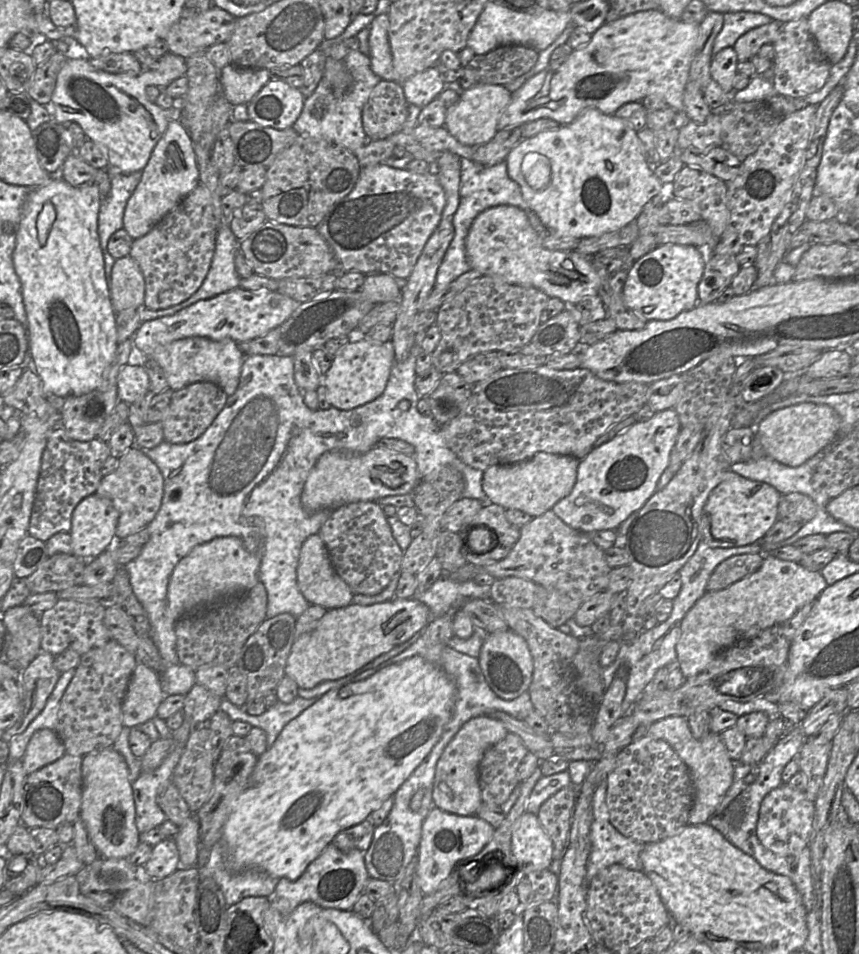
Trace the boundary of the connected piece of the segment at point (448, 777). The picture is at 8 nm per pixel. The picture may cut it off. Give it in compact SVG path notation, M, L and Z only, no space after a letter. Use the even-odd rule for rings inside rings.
M481 715L468 720L444 749L438 760L433 786L433 802L437 808L459 816L476 815L482 803L478 768L484 753L508 734L502 722Z

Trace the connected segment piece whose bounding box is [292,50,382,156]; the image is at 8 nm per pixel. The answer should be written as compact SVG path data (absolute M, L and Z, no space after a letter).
M359 50L350 52L343 61L352 77L348 91L342 97L337 97L329 81L323 77L313 94L305 99L303 110L292 128L299 135L309 135L342 145L357 156L359 149L368 141L373 141L364 131L362 112L373 88L382 79L372 71L370 57Z

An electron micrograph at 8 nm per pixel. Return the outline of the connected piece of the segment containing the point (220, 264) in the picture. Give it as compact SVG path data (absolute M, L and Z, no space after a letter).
M222 224L216 239L215 253L209 272L200 288L187 300L166 309L150 310L142 306L142 322L170 316L199 300L213 298L219 294L240 287L240 276L235 267L235 257L239 251L240 241L233 234L229 224Z

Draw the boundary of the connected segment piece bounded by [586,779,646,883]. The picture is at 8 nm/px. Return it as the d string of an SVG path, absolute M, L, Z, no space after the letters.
M605 779L596 788L592 798L593 821L590 829L592 847L586 866L587 883L602 869L613 864L620 864L628 869L643 871L641 853L646 844L625 837L611 824L606 802L606 791L607 781Z

